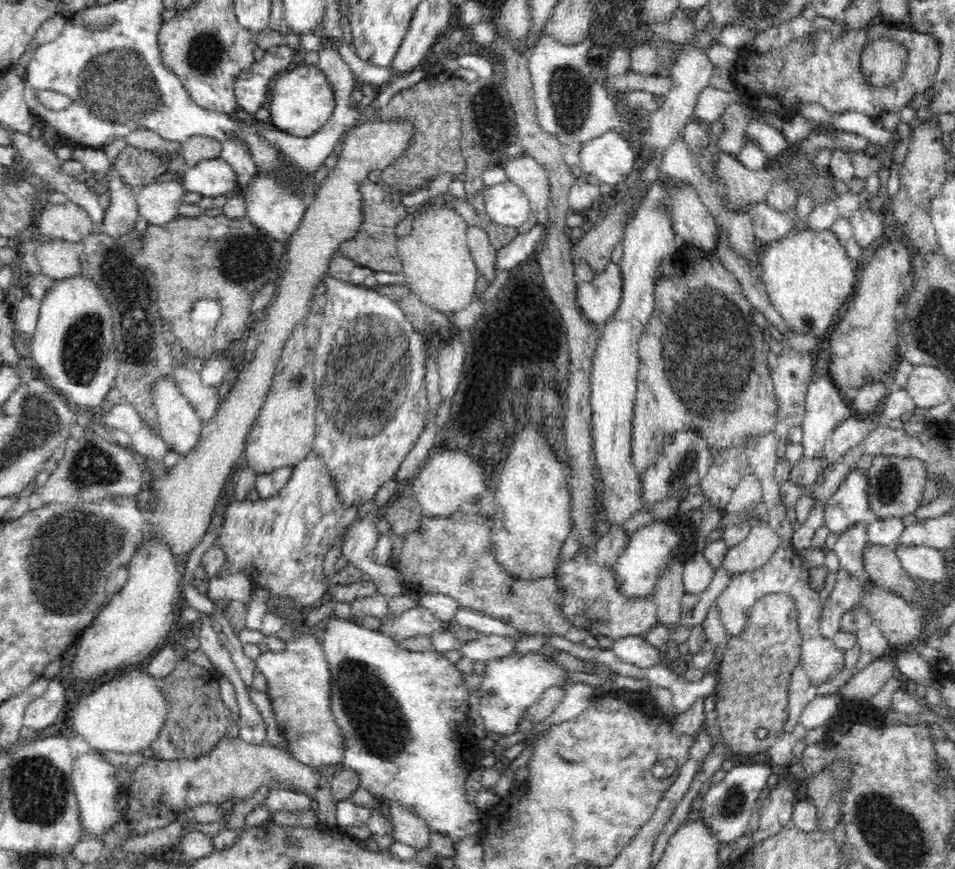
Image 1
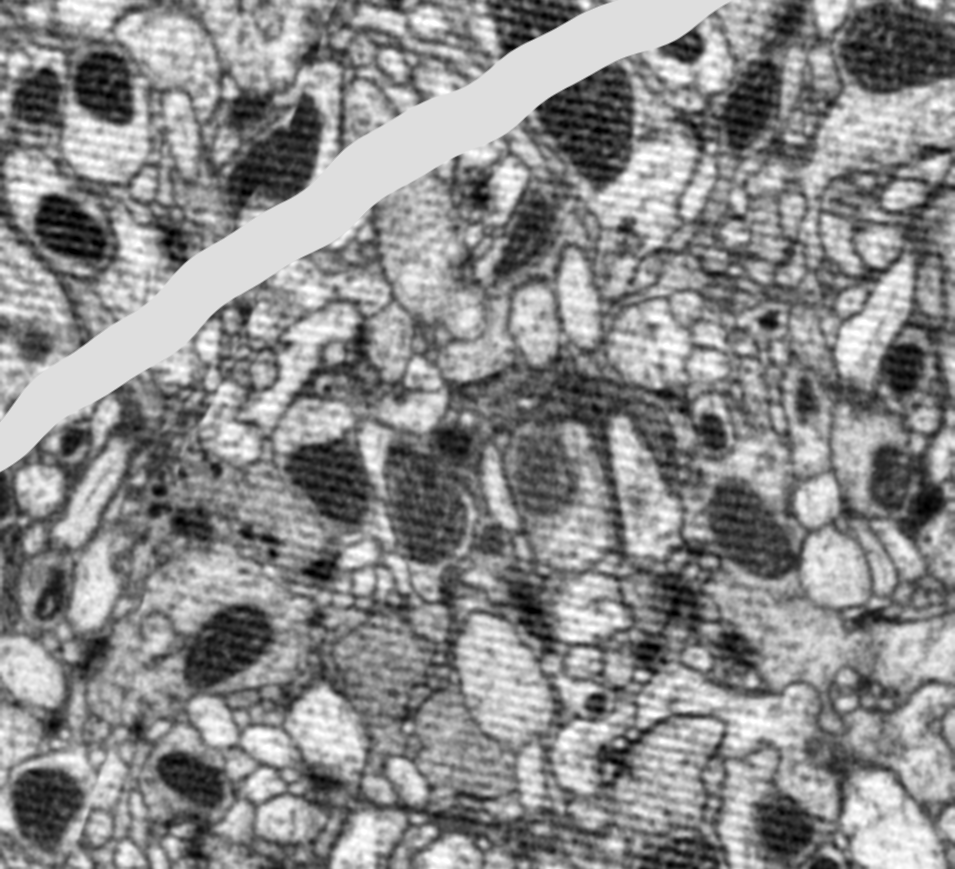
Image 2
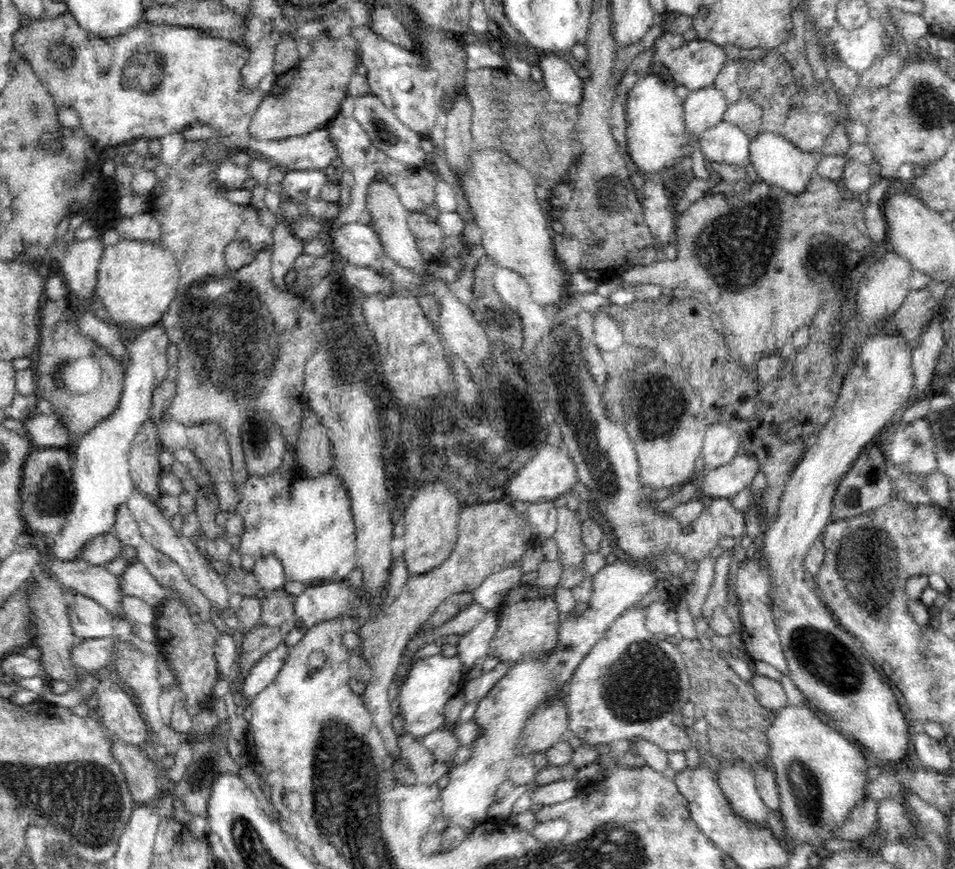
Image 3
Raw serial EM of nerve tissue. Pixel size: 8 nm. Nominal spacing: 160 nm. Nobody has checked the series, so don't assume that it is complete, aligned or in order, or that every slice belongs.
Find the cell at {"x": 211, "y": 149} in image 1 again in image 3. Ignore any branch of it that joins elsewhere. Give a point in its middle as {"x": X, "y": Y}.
{"x": 745, "y": 114}

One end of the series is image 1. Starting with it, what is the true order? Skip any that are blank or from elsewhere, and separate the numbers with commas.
1, 3, 2

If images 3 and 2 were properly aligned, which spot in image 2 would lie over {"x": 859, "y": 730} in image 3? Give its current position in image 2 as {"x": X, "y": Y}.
{"x": 58, "y": 182}

